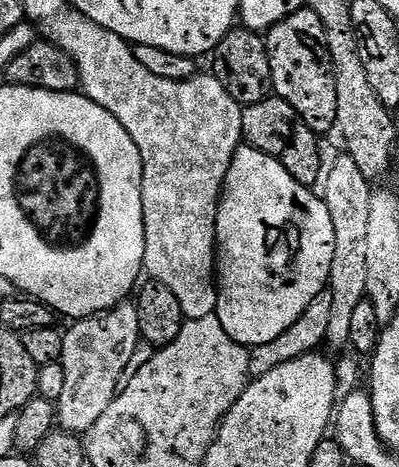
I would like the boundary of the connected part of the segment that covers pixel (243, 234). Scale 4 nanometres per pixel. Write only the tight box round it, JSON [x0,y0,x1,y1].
[214,145,337,348]

